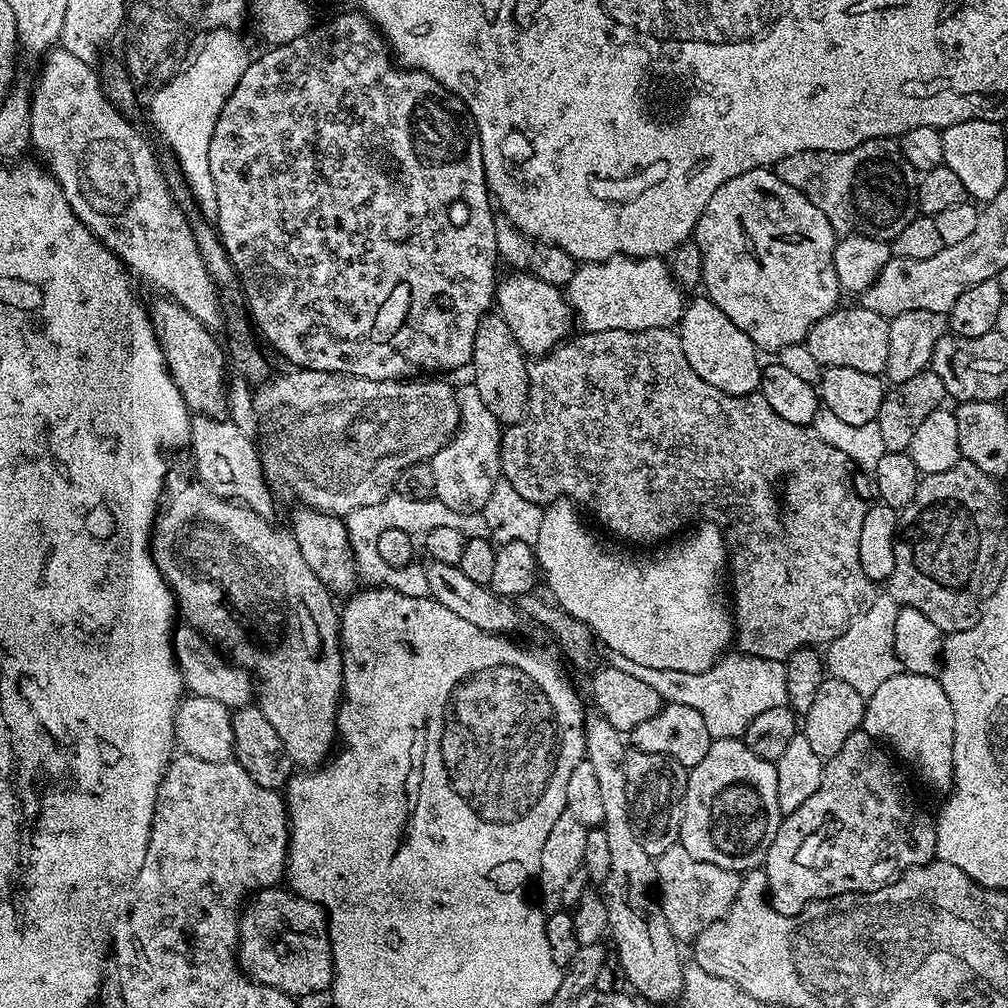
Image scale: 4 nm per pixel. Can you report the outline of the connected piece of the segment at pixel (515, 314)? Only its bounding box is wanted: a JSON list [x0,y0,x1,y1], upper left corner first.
[494,270,574,358]

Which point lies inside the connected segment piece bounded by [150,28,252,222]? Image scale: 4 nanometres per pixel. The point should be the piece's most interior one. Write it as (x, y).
(185, 109)

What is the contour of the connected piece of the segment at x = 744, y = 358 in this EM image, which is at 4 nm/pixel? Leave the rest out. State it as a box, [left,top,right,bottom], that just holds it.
[678,298,762,396]

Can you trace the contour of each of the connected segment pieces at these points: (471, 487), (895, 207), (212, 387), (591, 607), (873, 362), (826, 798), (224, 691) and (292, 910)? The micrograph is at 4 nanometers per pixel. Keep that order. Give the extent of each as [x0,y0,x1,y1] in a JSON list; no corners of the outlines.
[[430,386,502,518],[774,138,918,242],[150,298,228,418],[534,498,734,672],[806,306,890,376],[762,730,936,916],[172,622,253,710],[238,887,332,998]]

